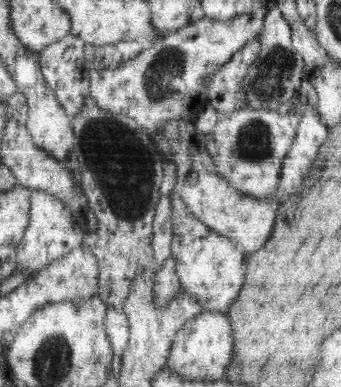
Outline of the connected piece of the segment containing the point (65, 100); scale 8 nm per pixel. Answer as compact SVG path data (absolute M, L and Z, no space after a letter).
M70 34L39 52L39 62L44 81L52 89L58 102L70 117L82 110L81 106L84 99L90 94L90 84L87 82L87 71L85 70L85 50L85 42Z

